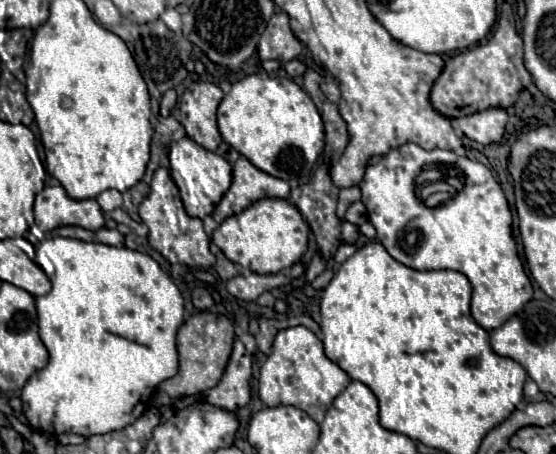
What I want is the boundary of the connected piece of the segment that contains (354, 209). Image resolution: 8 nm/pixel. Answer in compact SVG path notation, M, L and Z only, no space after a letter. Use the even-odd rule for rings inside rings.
M355 202L349 206L347 214L345 214L345 220L355 224L355 226L361 226L363 222L367 222L367 212L365 212L365 206L361 202Z

